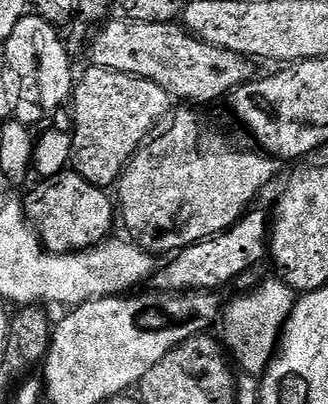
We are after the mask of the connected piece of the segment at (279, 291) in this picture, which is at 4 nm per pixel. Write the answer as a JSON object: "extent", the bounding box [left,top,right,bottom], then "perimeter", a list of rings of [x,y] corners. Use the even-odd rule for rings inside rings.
{"extent":[221,279,295,375],"perimeter":[[[282,279],[274,280],[263,281],[252,293],[243,293],[240,297],[233,298],[228,305],[226,302],[221,313],[222,344],[229,350],[234,364],[238,368],[240,365],[242,372],[247,375],[262,375],[267,372],[272,357],[276,356],[283,326],[287,324],[291,312],[295,309],[295,290],[287,286]]]}

